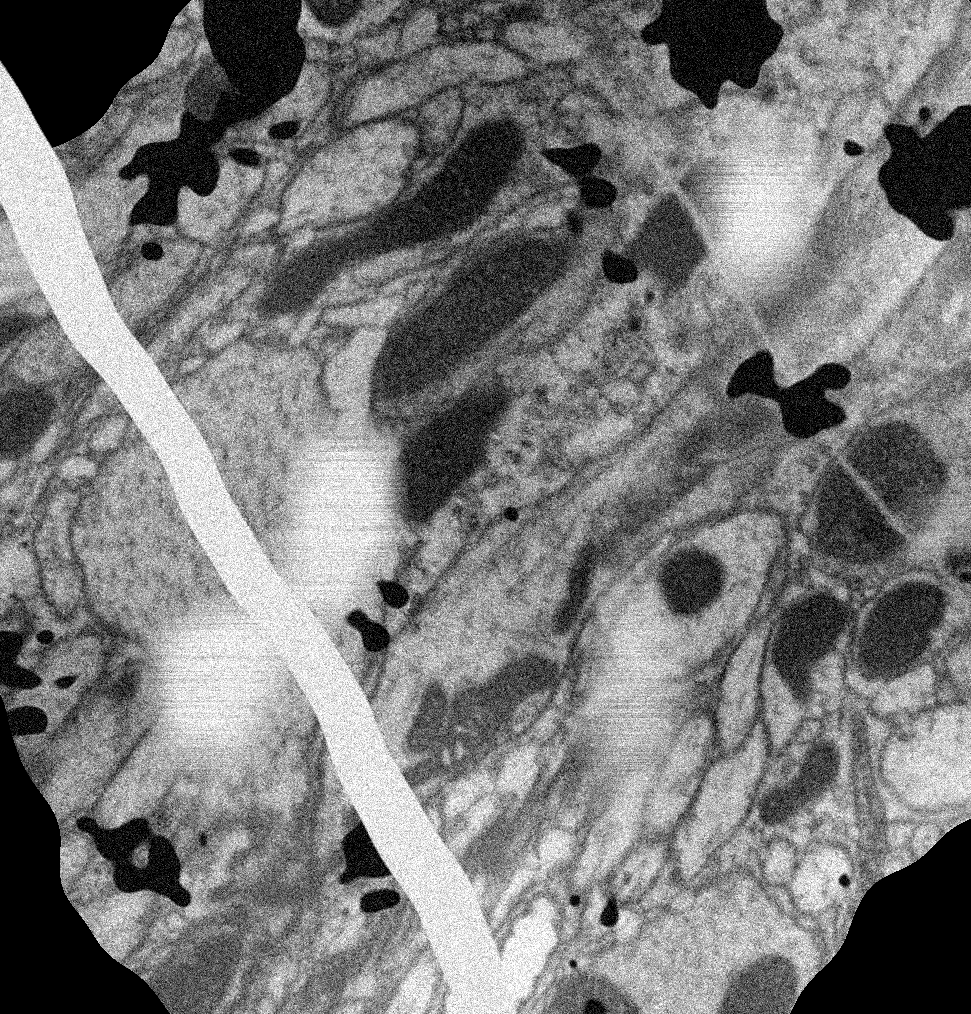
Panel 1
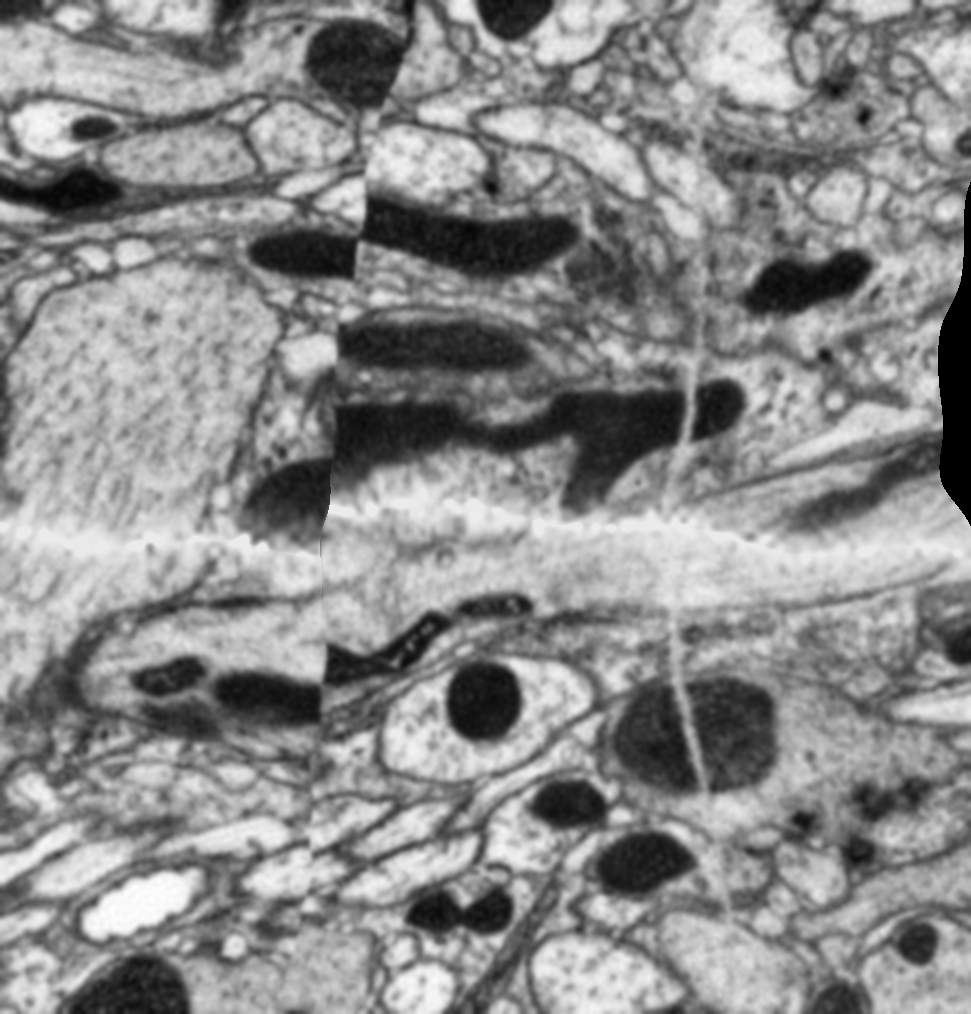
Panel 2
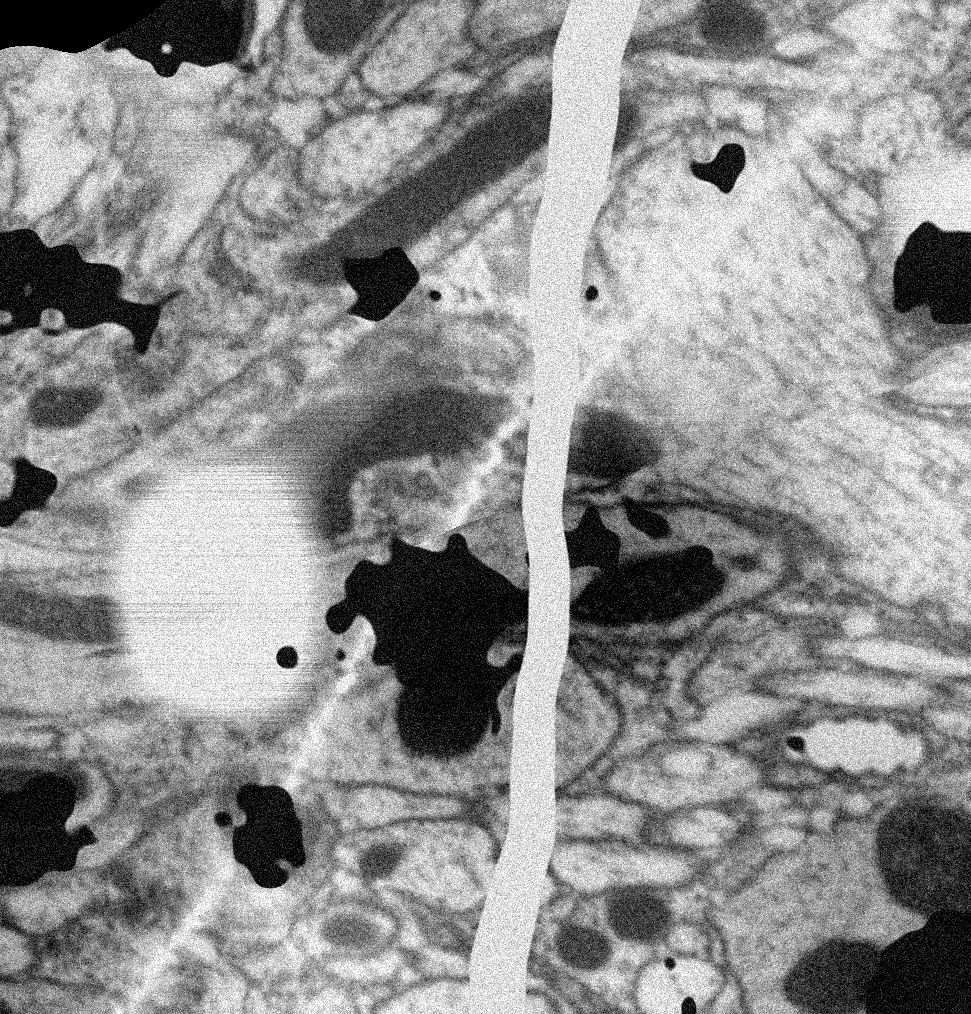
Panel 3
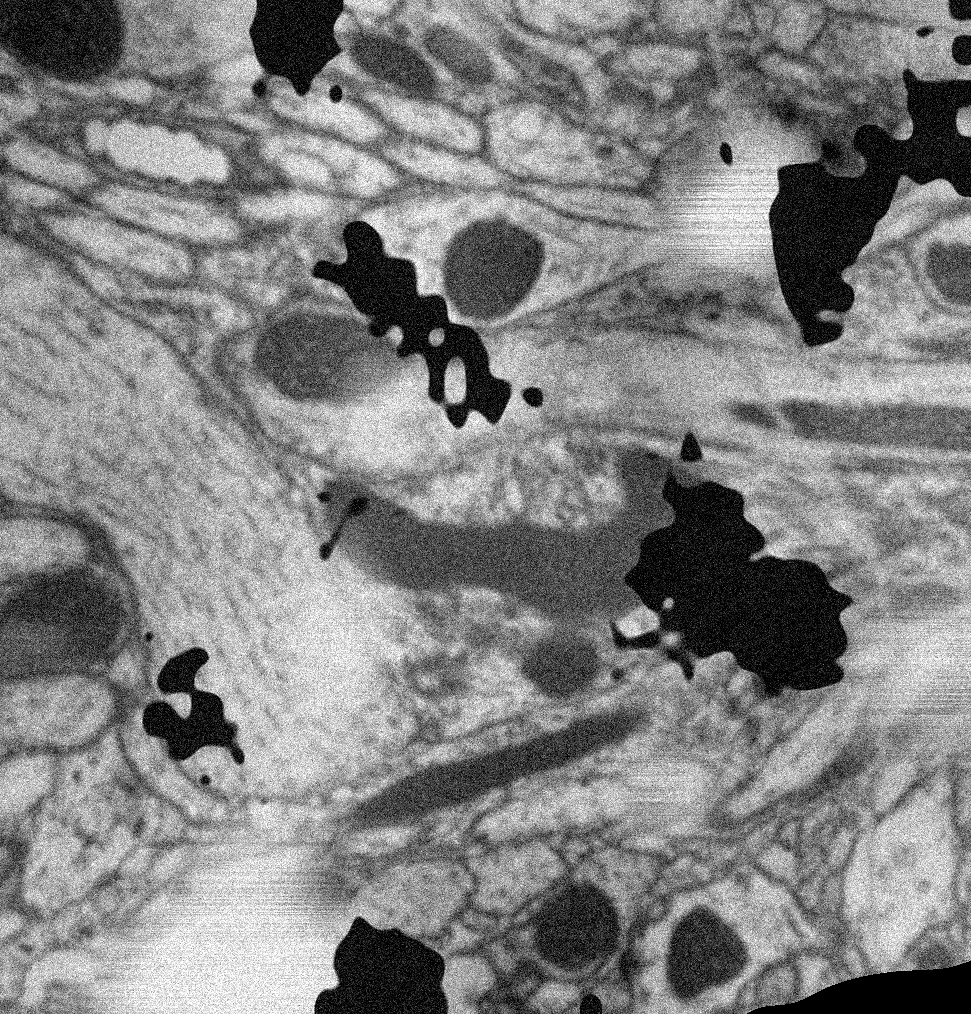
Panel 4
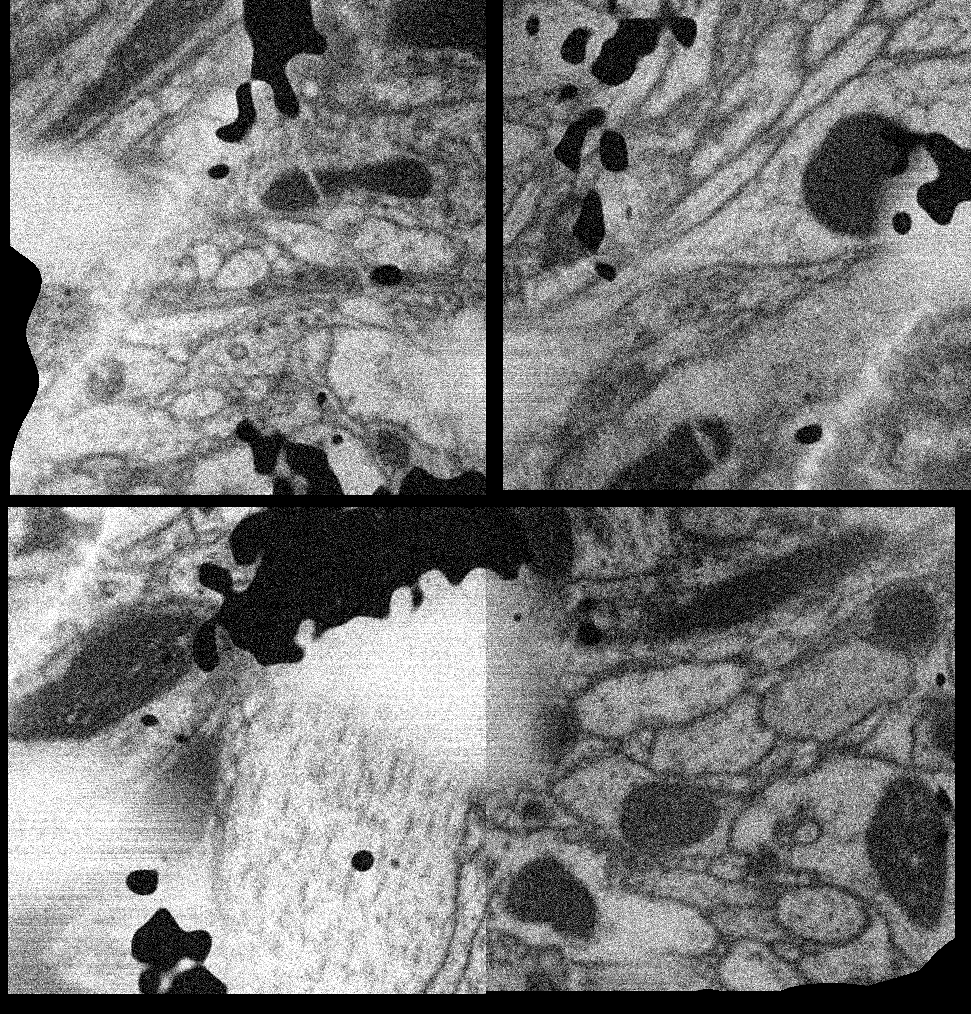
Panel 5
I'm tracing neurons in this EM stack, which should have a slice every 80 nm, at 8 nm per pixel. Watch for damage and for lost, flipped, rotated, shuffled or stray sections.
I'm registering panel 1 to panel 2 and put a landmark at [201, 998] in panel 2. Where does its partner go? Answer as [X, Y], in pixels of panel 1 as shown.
[632, 976]

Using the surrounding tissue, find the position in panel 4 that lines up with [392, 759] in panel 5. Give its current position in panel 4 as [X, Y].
[176, 545]

